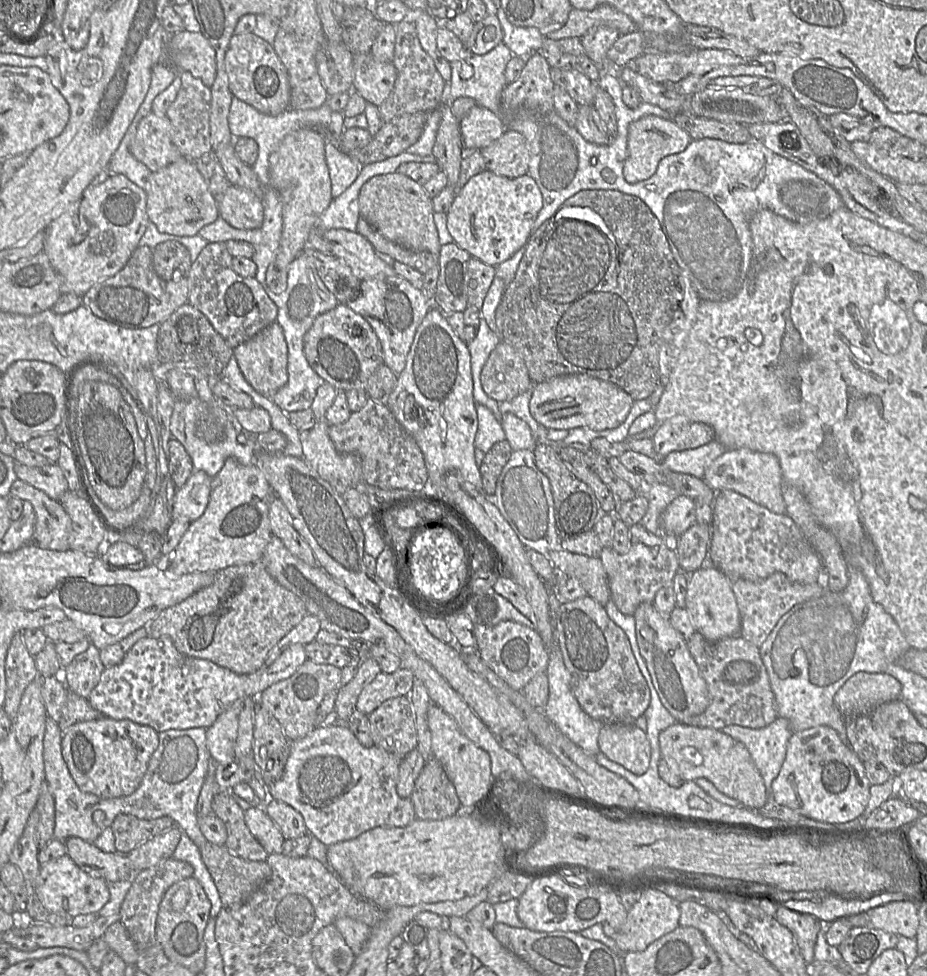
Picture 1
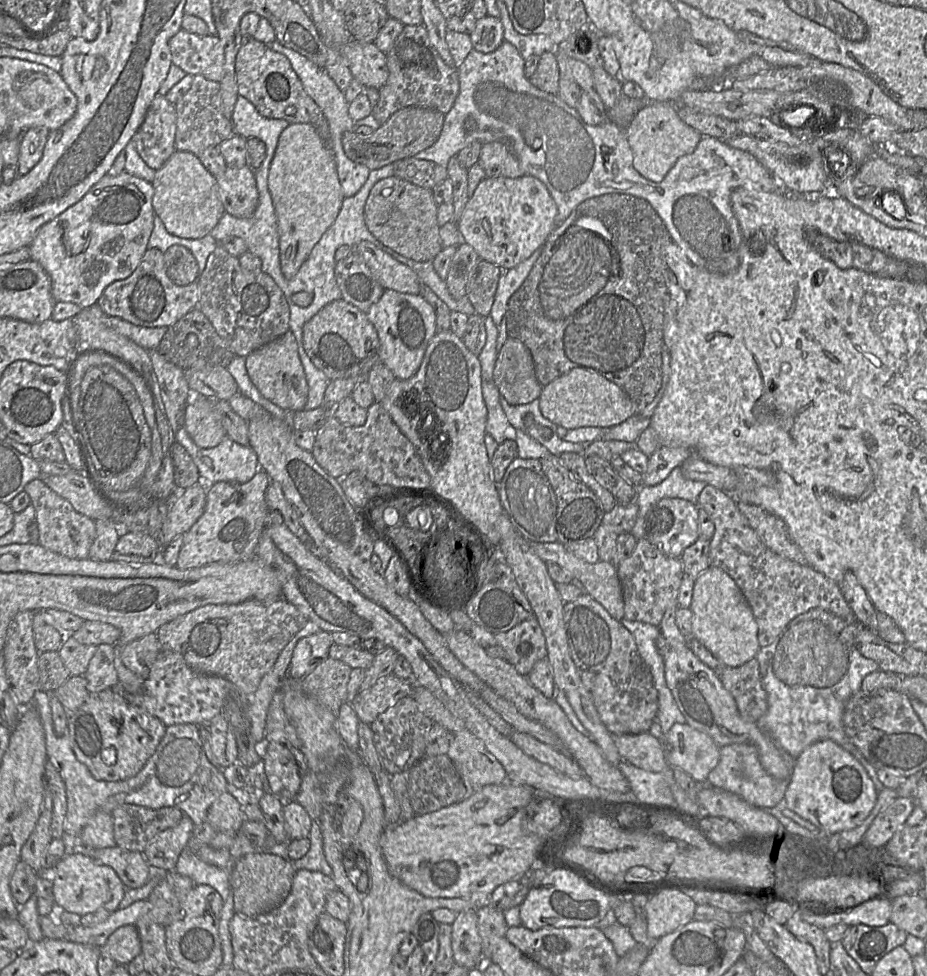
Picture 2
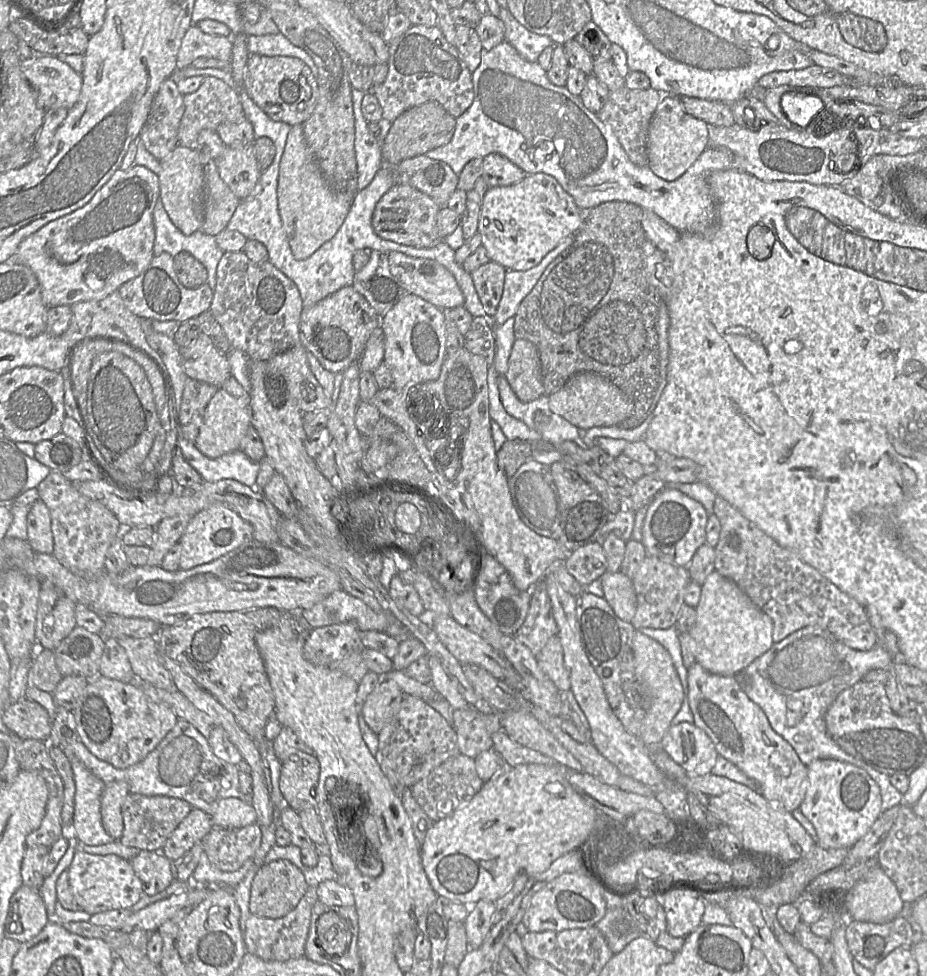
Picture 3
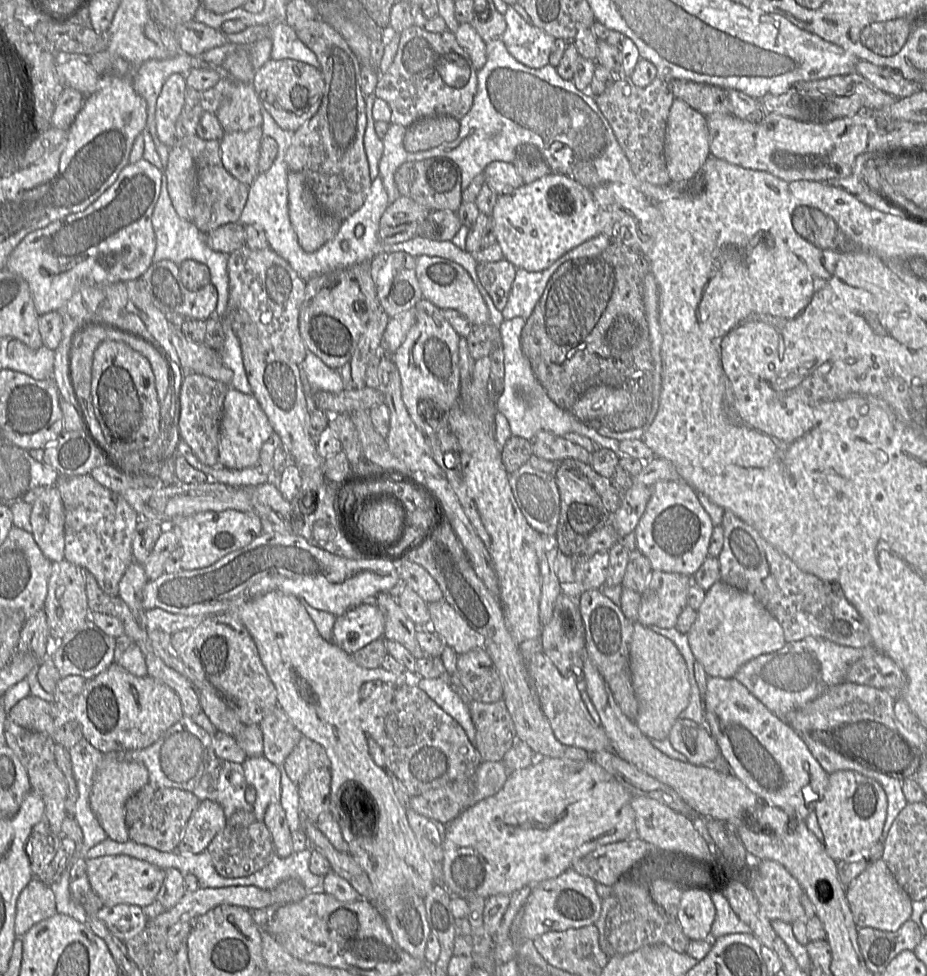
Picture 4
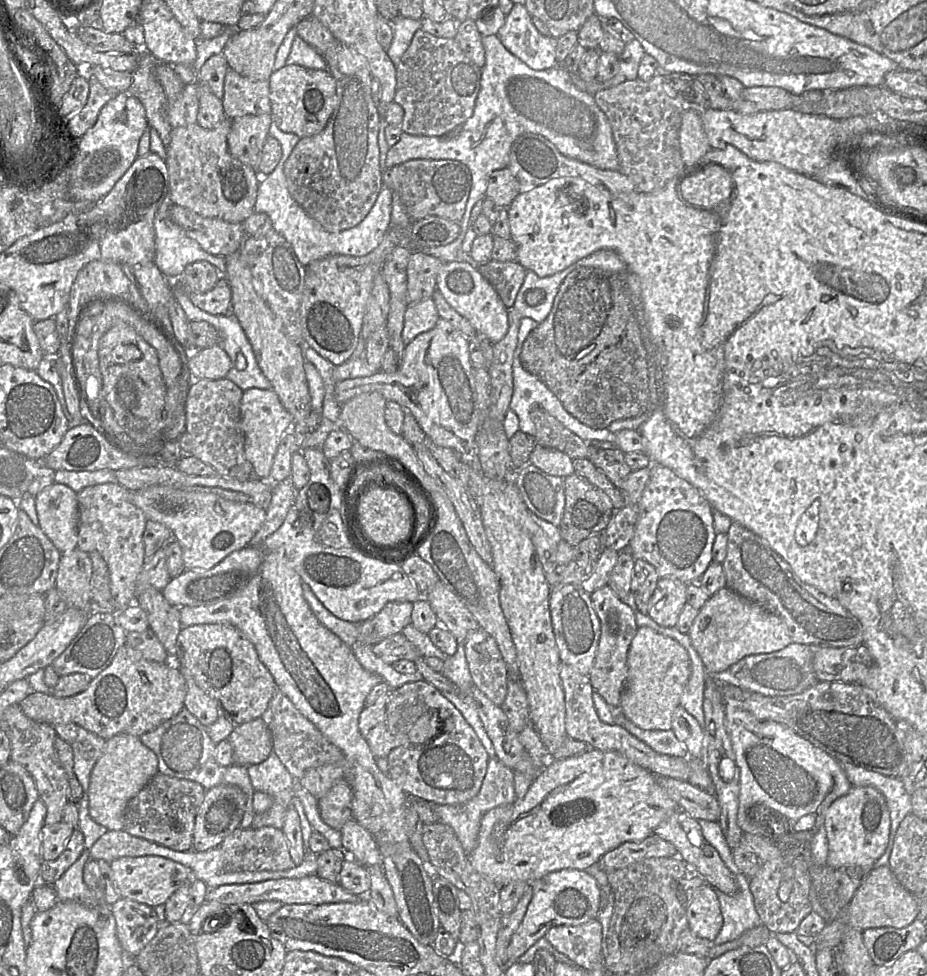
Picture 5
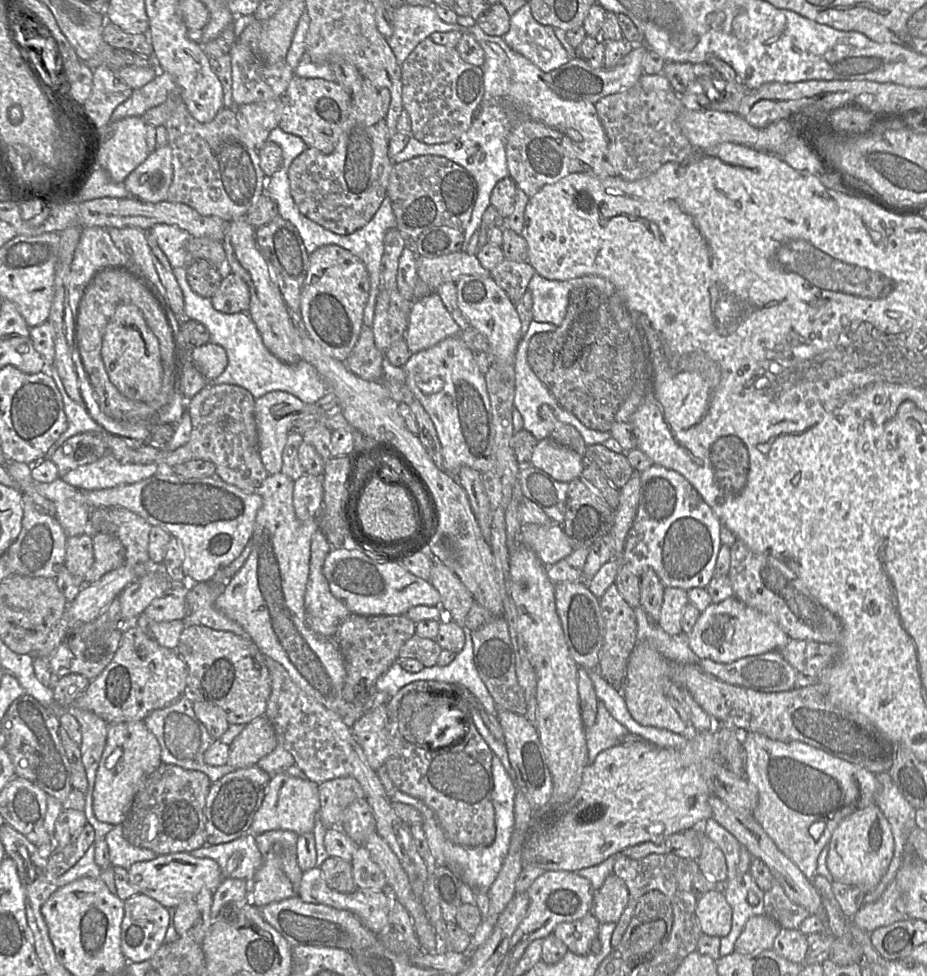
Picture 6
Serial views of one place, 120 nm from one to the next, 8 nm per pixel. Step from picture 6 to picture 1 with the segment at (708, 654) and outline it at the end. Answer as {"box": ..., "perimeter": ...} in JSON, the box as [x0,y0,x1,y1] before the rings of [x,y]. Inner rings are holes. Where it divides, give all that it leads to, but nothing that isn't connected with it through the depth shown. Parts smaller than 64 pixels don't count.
{"box":[686,567,741,642],"perimeter":[[[701,567],[689,575],[686,607],[696,632],[708,641],[716,642],[727,637],[740,636],[741,617],[732,581],[716,567]]]}

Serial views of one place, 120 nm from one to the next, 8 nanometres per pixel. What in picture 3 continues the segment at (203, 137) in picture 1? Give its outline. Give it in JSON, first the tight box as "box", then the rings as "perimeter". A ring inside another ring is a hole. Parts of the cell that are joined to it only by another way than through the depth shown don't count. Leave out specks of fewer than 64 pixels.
{"box":[177,77,245,148],"perimeter":[[[205,77],[200,87],[193,93],[183,96],[184,111],[180,119],[177,145],[195,148],[201,130],[216,130],[223,123],[239,122],[245,119],[238,90],[214,77]]]}

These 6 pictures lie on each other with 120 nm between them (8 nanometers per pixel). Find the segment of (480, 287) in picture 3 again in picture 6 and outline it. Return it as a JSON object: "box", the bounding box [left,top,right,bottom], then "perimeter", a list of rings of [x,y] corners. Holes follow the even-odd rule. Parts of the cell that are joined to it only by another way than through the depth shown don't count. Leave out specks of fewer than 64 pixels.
{"box":[490,259,535,304],"perimeter":[[[504,259],[490,271],[491,277],[507,293],[513,304],[520,301],[535,273],[535,269],[527,261],[516,262],[508,259]]]}

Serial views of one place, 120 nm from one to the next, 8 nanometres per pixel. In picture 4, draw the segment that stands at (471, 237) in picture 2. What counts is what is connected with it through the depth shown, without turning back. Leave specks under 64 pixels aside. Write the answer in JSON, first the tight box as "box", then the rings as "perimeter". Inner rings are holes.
{"box":[490,173,603,272],"perimeter":[[[555,173],[524,184],[510,194],[498,196],[490,216],[490,224],[504,259],[517,269],[529,272],[545,270],[568,251],[603,234],[600,210],[592,191],[566,175]]]}

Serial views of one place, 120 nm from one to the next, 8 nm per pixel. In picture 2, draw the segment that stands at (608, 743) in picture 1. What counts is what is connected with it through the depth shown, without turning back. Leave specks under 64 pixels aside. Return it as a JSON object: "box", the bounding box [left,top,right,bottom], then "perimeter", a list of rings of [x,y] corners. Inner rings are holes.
{"box":[614,732,669,772],"perimeter":[[[649,732],[614,735],[614,742],[622,759],[649,772],[664,772],[669,766],[665,747]]]}

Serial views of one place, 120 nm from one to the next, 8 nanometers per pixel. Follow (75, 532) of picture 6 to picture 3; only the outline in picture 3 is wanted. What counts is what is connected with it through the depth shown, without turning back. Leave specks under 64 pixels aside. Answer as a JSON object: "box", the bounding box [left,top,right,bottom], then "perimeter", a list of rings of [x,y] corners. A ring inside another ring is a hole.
{"box":[27,499,54,554],"perimeter":[[[37,499],[27,516],[28,543],[36,553],[53,554],[54,541],[50,512],[45,503]]]}

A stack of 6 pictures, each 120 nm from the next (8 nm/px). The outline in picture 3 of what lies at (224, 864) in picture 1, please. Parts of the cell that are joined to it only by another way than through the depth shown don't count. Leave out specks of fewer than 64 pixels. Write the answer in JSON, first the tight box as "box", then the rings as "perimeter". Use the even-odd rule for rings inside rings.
{"box":[249,860,309,918],"perimeter":[[[275,860],[259,866],[251,882],[249,911],[261,918],[279,918],[292,911],[303,898],[309,886],[303,873],[288,860]]]}

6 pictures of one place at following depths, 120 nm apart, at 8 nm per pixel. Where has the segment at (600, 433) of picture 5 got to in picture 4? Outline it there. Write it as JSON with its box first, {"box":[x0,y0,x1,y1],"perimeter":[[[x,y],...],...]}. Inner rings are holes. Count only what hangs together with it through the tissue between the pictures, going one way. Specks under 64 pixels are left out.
{"box":[496,317,619,452],"perimeter":[[[515,317],[504,320],[499,326],[505,374],[504,389],[496,402],[496,408],[497,412],[503,414],[508,420],[512,436],[532,441],[540,431],[547,431],[561,437],[572,432],[590,438],[598,445],[598,448],[619,452],[618,440],[600,435],[587,423],[581,422],[570,411],[561,409],[550,399],[522,351],[521,332],[525,323],[526,319]]]}

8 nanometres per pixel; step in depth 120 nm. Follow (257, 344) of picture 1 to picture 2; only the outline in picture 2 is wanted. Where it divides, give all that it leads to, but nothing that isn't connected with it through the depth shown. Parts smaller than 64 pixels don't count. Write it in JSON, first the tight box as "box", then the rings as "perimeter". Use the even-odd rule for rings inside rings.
{"box":[245,330,308,413],"perimeter":[[[290,330],[246,356],[245,365],[250,380],[265,399],[287,413],[304,409],[308,397],[308,384],[299,358],[297,342]]]}

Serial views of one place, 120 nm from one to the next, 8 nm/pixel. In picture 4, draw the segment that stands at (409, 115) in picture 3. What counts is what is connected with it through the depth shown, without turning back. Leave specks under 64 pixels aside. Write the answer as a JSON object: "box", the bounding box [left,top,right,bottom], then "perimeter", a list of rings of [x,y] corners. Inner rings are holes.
{"box":[403,115,460,152],"perimeter":[[[437,115],[421,118],[406,127],[403,146],[408,152],[430,150],[454,141],[460,131],[460,122],[450,116]]]}

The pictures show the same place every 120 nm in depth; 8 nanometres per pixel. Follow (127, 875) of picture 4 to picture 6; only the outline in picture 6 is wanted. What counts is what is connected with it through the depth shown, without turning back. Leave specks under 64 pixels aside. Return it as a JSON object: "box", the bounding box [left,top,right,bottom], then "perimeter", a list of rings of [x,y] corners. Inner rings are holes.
{"box":[128,852,223,908],"perimeter":[[[177,852],[158,855],[150,861],[136,862],[128,869],[128,880],[139,894],[146,895],[166,908],[175,908],[179,904],[195,900],[202,889],[212,892],[223,881],[219,865],[210,858],[197,858],[189,852]]]}

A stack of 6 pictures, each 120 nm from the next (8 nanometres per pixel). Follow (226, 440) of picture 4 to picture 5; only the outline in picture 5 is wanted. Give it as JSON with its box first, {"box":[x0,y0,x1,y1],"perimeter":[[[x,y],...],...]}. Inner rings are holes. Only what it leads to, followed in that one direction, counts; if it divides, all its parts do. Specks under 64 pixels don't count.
{"box":[240,389,294,479],"perimeter":[[[272,389],[243,391],[240,414],[241,425],[245,434],[244,451],[246,459],[252,464],[258,478],[268,479],[280,441],[294,425],[293,417],[283,407],[279,397]]]}

